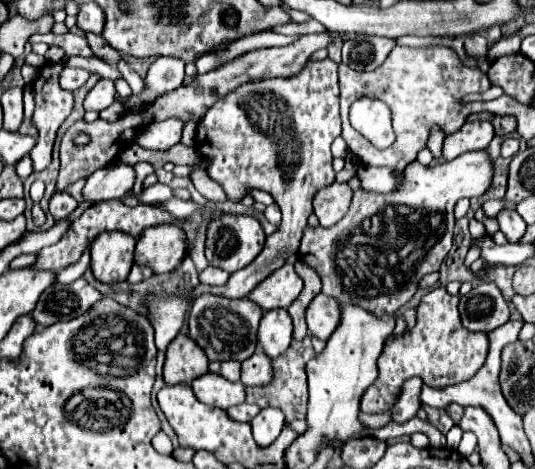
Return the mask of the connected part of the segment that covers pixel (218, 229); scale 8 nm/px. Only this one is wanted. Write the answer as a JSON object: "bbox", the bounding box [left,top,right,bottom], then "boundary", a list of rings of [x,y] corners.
{"bbox":[205,214,265,272],"boundary":[[[225,214],[209,224],[205,244],[207,244],[205,256],[207,256],[211,266],[217,266],[217,268],[227,270],[227,272],[235,272],[235,270],[249,266],[257,258],[257,254],[263,250],[263,244],[265,244],[265,232],[263,232],[261,224],[251,216]]]}

